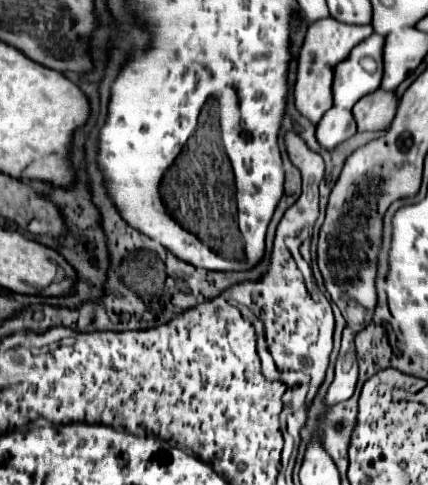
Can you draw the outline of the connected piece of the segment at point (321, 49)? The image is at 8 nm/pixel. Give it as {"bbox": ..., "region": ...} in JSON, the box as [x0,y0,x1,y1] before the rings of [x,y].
{"bbox":[294,17,372,123],"region":[[[332,17],[314,21],[308,27],[304,45],[300,49],[300,65],[298,65],[298,81],[294,87],[294,97],[296,97],[296,109],[312,119],[312,123],[318,123],[322,115],[332,107],[332,71],[334,67],[348,57],[352,47],[356,47],[360,41],[372,35],[370,25],[348,25],[340,23]]]}

